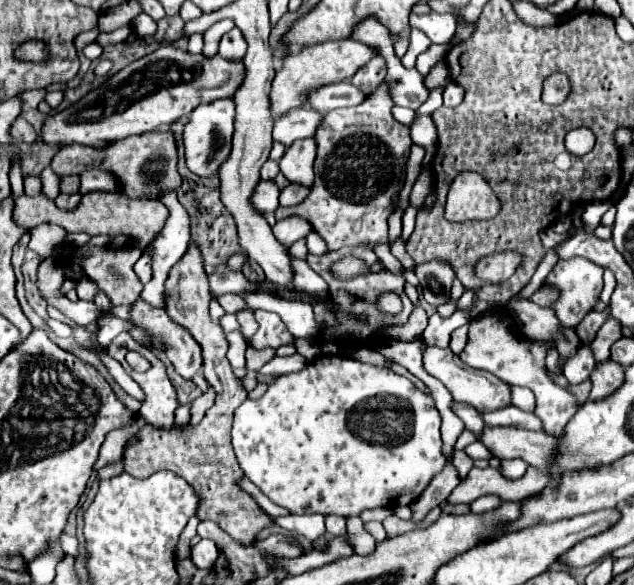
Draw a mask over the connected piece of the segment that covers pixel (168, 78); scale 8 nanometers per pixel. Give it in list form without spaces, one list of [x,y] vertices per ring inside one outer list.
[[[160,46],[156,52],[128,64],[124,70],[108,78],[100,88],[86,94],[78,104],[50,114],[42,136],[54,144],[84,144],[104,148],[106,142],[128,138],[130,134],[144,134],[172,124],[188,116],[196,106],[220,98],[230,98],[244,80],[244,64],[230,62],[222,56],[204,58],[174,46]]]

